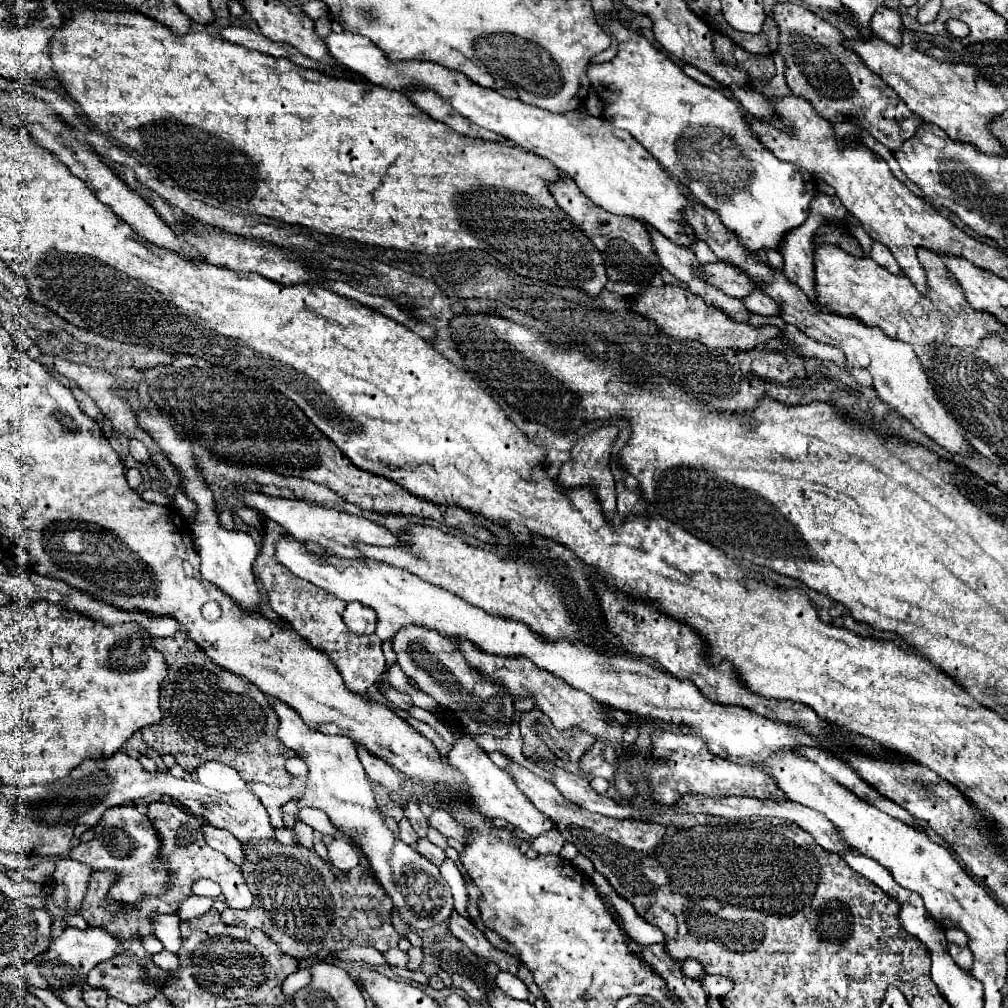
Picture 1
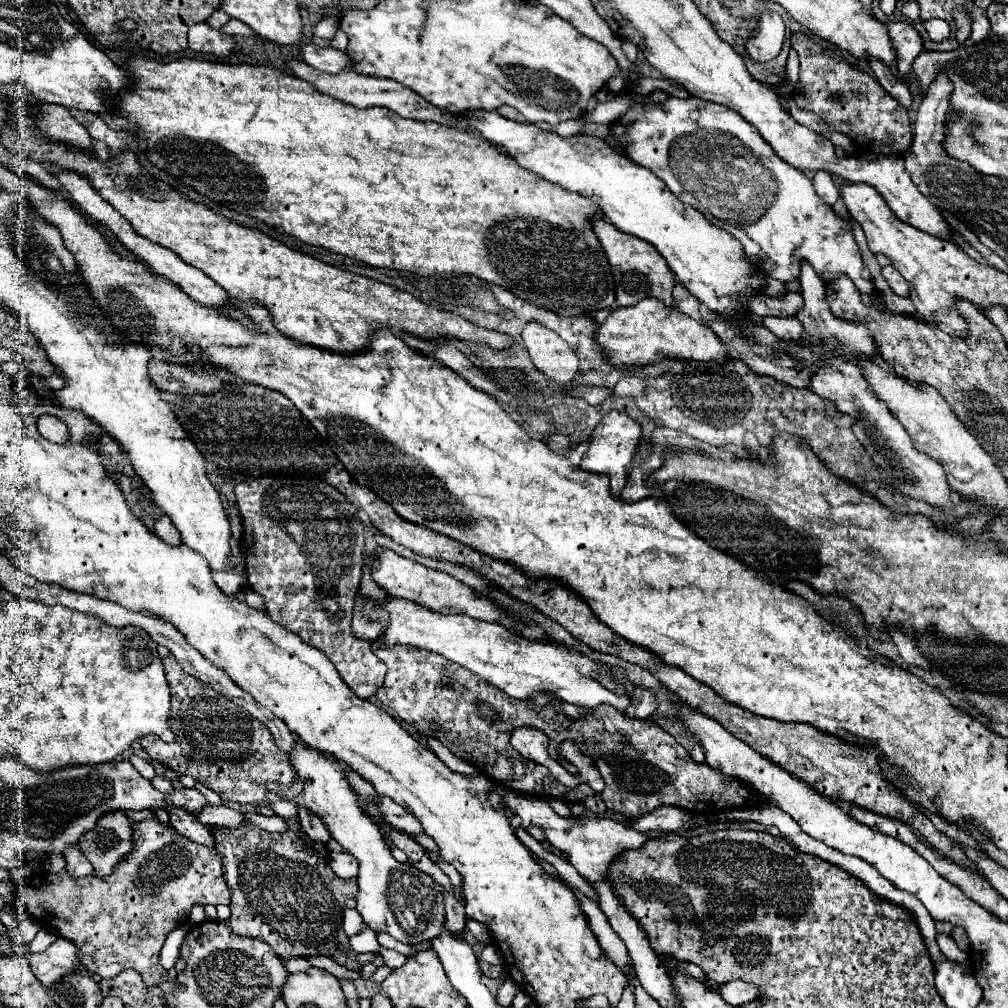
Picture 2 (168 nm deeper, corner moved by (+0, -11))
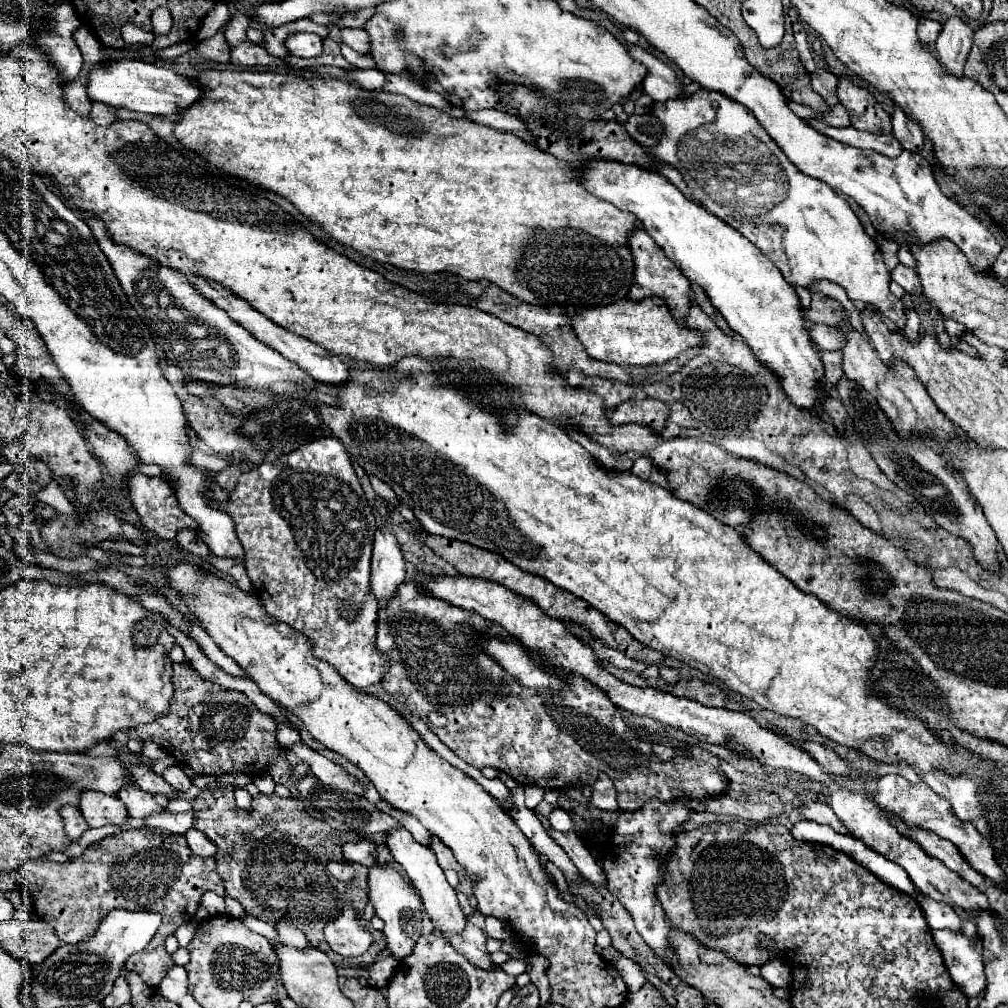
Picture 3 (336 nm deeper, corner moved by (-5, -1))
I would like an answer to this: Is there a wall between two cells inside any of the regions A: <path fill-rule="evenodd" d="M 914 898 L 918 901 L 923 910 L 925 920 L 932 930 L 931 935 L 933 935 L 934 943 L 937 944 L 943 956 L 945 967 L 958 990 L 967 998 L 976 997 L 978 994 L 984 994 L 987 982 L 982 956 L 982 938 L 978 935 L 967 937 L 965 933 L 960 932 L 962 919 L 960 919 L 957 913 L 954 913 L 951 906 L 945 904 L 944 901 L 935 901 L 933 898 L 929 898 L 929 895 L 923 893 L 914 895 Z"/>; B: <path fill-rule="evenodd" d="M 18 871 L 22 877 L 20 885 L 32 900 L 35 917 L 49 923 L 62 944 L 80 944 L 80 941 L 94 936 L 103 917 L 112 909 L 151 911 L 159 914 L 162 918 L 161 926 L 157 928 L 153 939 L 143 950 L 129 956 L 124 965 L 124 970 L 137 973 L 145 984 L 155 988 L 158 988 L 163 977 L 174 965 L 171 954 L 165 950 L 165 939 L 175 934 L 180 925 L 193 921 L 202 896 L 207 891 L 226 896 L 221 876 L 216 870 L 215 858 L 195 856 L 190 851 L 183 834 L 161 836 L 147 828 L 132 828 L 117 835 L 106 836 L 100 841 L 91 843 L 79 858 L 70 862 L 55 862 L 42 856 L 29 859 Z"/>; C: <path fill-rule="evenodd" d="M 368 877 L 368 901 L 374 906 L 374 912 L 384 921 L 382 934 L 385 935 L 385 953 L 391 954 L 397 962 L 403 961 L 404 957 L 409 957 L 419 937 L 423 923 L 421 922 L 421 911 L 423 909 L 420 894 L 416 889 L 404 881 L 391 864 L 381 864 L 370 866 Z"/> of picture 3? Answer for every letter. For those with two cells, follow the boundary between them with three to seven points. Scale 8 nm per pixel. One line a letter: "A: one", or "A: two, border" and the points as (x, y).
A: two, border (932, 930), (934, 928), (949, 928), (959, 932)
B: one
C: one

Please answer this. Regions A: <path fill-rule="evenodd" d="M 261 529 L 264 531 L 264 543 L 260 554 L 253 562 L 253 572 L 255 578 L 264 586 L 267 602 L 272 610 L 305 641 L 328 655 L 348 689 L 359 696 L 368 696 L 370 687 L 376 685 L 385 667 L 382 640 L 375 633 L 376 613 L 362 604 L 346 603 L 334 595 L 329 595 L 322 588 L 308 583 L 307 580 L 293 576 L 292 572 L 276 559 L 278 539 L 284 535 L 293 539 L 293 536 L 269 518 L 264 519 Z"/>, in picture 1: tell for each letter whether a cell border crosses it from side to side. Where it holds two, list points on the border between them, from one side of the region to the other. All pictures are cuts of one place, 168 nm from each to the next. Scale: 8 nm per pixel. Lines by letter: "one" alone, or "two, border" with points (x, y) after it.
A: two, border (347, 603), (341, 613), (343, 622), (358, 634), (375, 633)

